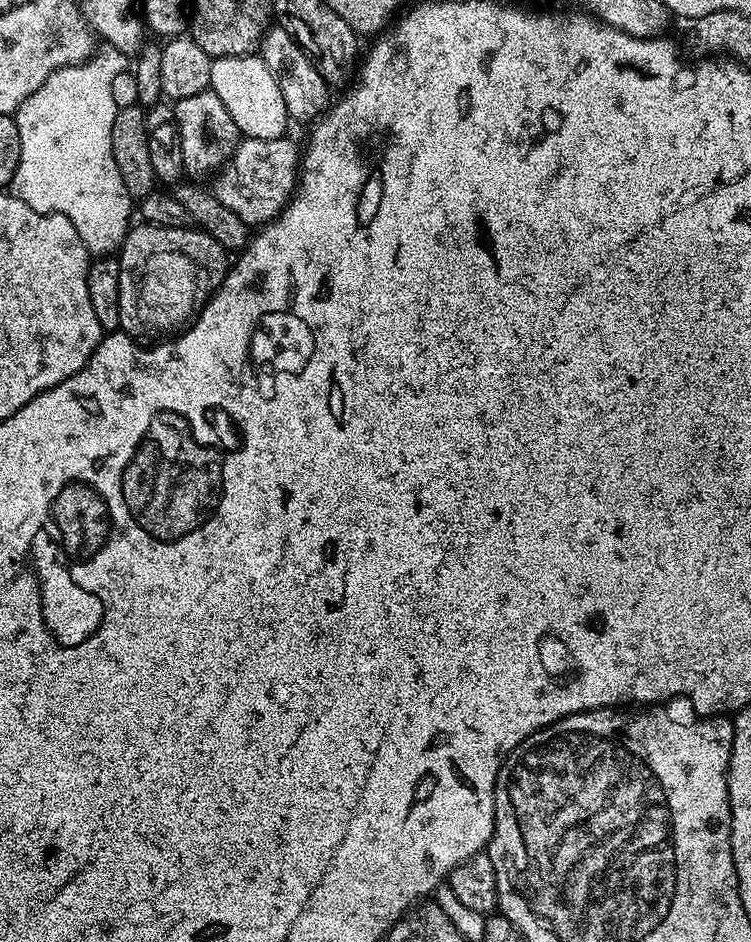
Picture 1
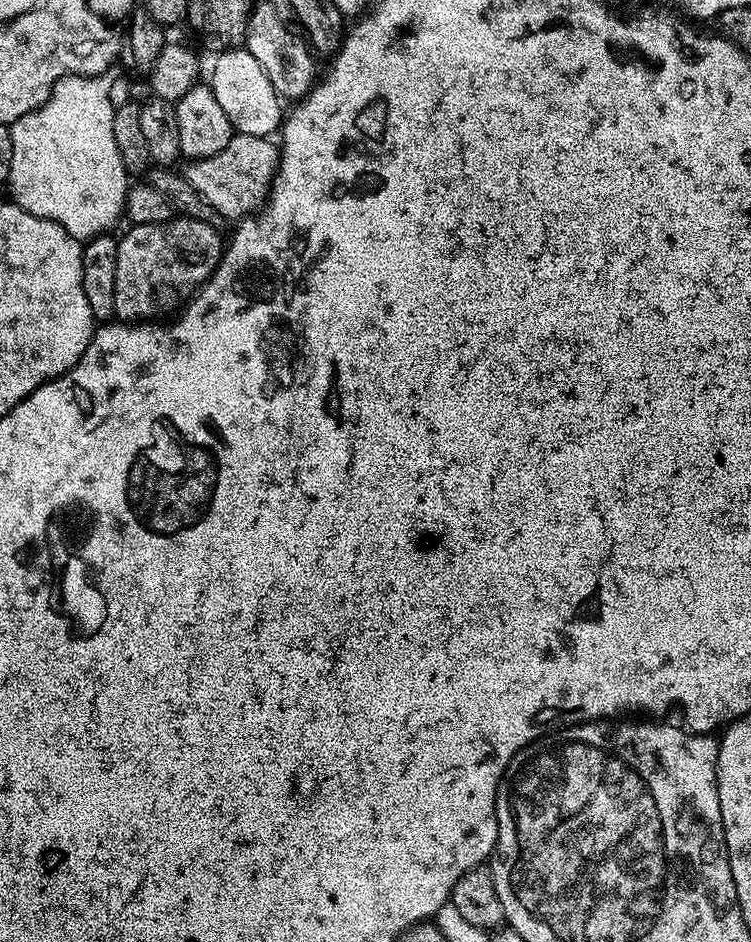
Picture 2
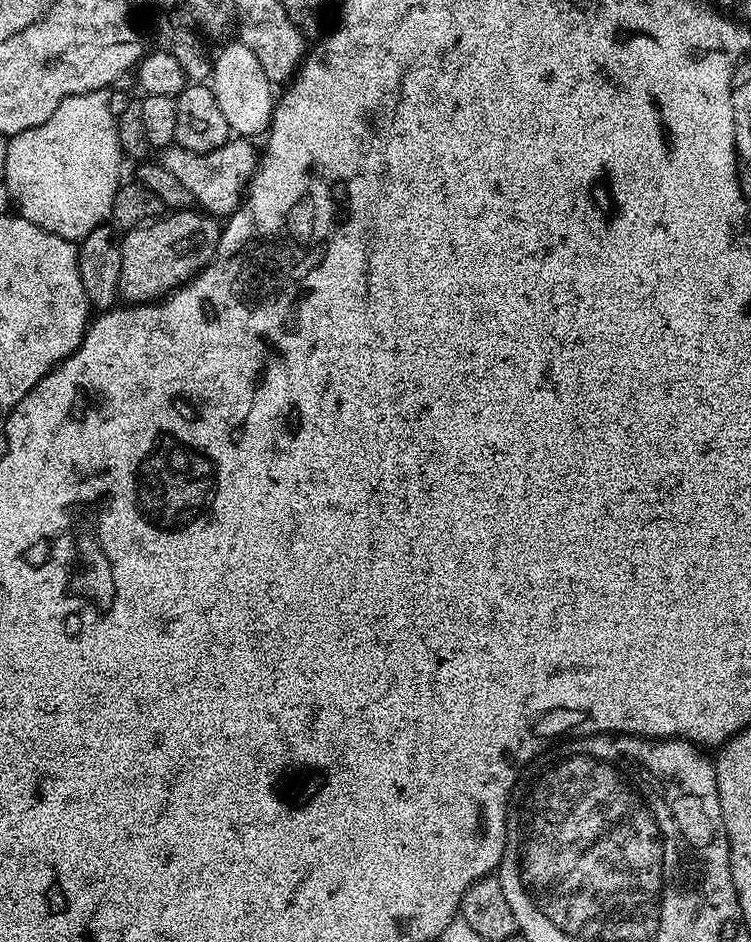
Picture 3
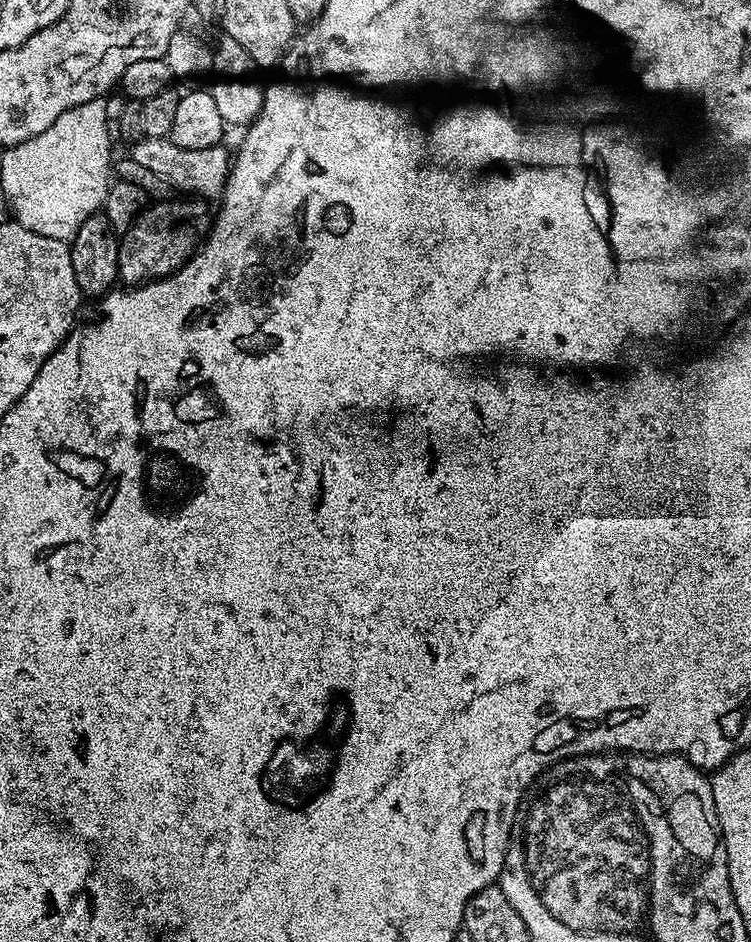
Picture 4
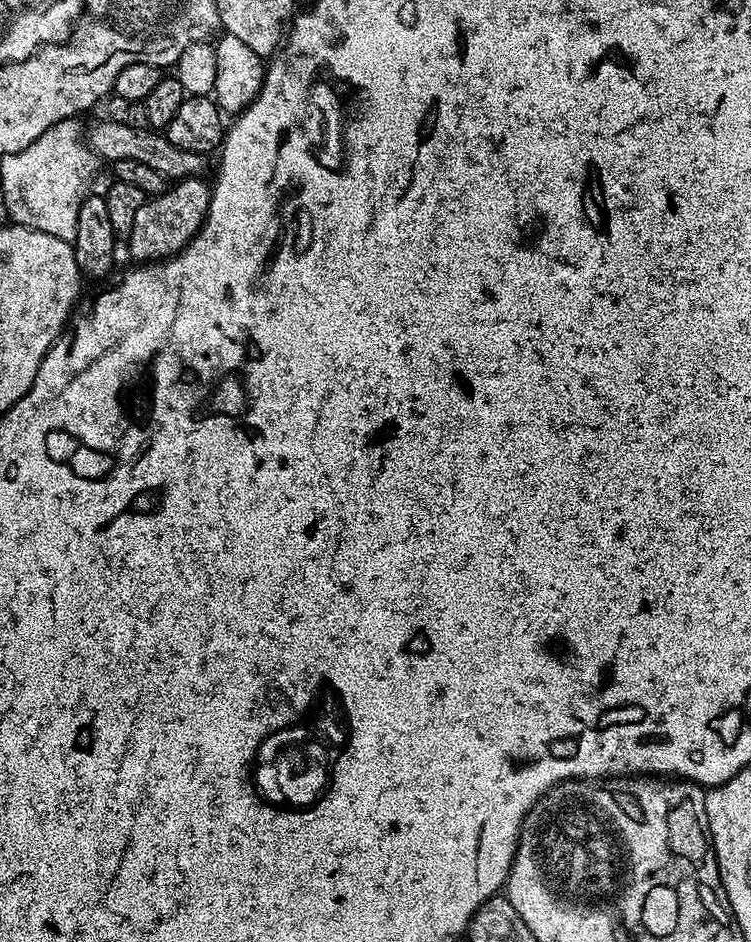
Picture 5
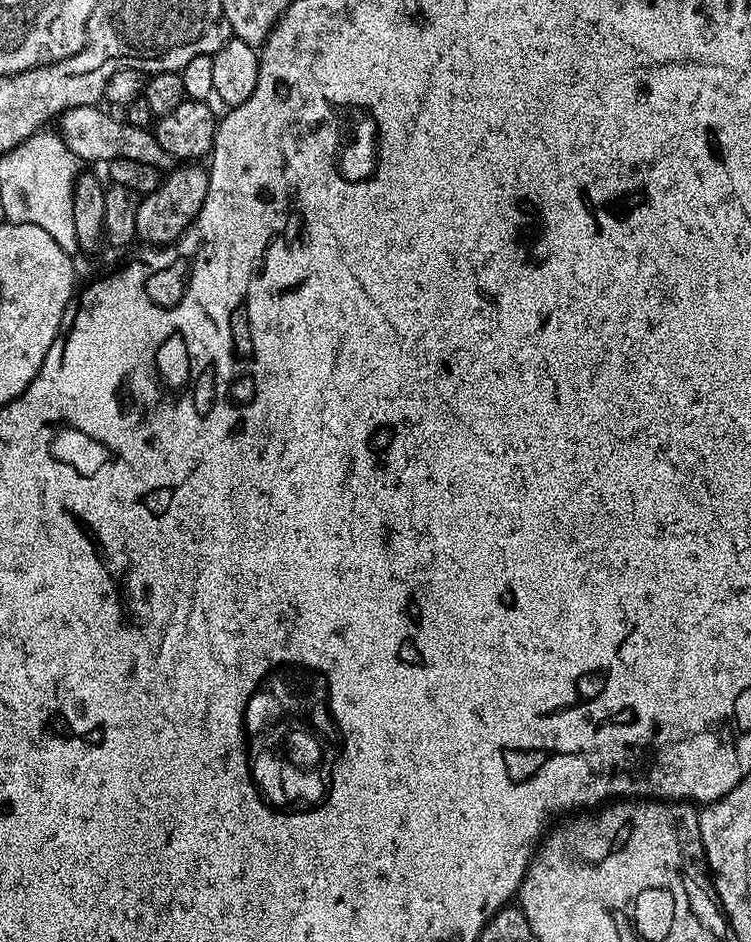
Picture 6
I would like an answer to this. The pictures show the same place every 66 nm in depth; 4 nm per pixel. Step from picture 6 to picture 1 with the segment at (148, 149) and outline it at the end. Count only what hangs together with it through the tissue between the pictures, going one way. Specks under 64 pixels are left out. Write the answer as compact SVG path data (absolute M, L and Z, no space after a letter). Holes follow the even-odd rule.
M287 135L278 138L241 139L223 168L215 173L214 194L226 210L234 210L249 226L263 226L276 219L298 188L302 152Z

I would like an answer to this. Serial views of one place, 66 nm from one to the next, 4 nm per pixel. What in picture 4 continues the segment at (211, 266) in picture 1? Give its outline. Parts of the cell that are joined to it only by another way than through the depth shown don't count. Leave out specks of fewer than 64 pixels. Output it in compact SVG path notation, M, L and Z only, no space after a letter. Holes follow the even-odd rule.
M169 198L145 208L132 227L120 236L119 279L128 286L162 280L178 271L191 256L195 256L203 245L214 219L210 208L208 212L204 204L207 203L200 198Z

